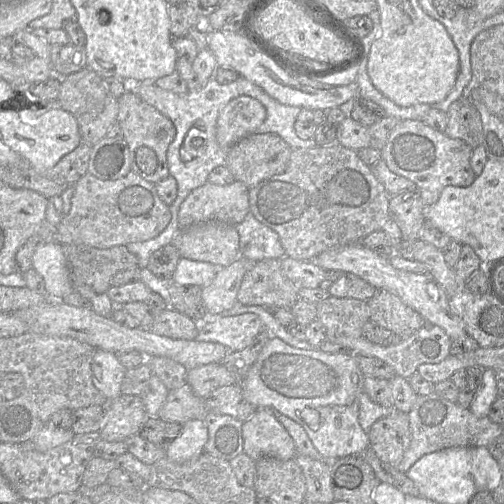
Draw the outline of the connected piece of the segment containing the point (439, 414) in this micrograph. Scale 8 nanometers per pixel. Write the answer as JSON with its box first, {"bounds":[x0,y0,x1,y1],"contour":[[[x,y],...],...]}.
{"bounds":[397,393,501,473],"contour":[[[436,393],[418,395],[408,412],[411,440],[397,469],[406,473],[423,455],[451,447],[488,447],[501,436],[501,425],[492,422],[488,416],[477,417],[469,408],[451,402]]]}

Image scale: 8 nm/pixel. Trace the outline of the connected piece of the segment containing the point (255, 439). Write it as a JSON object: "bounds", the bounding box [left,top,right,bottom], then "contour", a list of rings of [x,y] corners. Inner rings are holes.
{"bounds":[242,409,295,460],"contour":[[[257,409],[242,425],[243,448],[253,460],[274,457],[295,458],[295,443],[271,409]]]}

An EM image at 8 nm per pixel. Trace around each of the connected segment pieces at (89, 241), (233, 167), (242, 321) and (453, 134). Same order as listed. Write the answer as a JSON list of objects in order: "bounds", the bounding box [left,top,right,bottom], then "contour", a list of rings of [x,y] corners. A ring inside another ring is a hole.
[{"bounds":[57,172,171,249],"contour":[[[88,172],[75,183],[71,208],[57,226],[59,243],[84,244],[99,249],[126,246],[157,237],[171,219],[170,208],[160,199],[155,184],[134,172],[117,180],[101,180]]]},{"bounds":[226,133,291,188],"contour":[[[254,133],[235,143],[228,151],[226,166],[235,180],[247,188],[283,173],[291,147],[275,133]]]},{"bounds":[195,313,263,352],"contour":[[[253,313],[208,317],[199,324],[195,339],[220,343],[230,352],[234,352],[250,345],[261,331],[263,331],[263,323]]]},{"bounds":[443,96,482,149],"contour":[[[468,96],[454,101],[448,108],[447,126],[443,132],[450,138],[464,141],[472,149],[482,145],[481,118]]]}]

